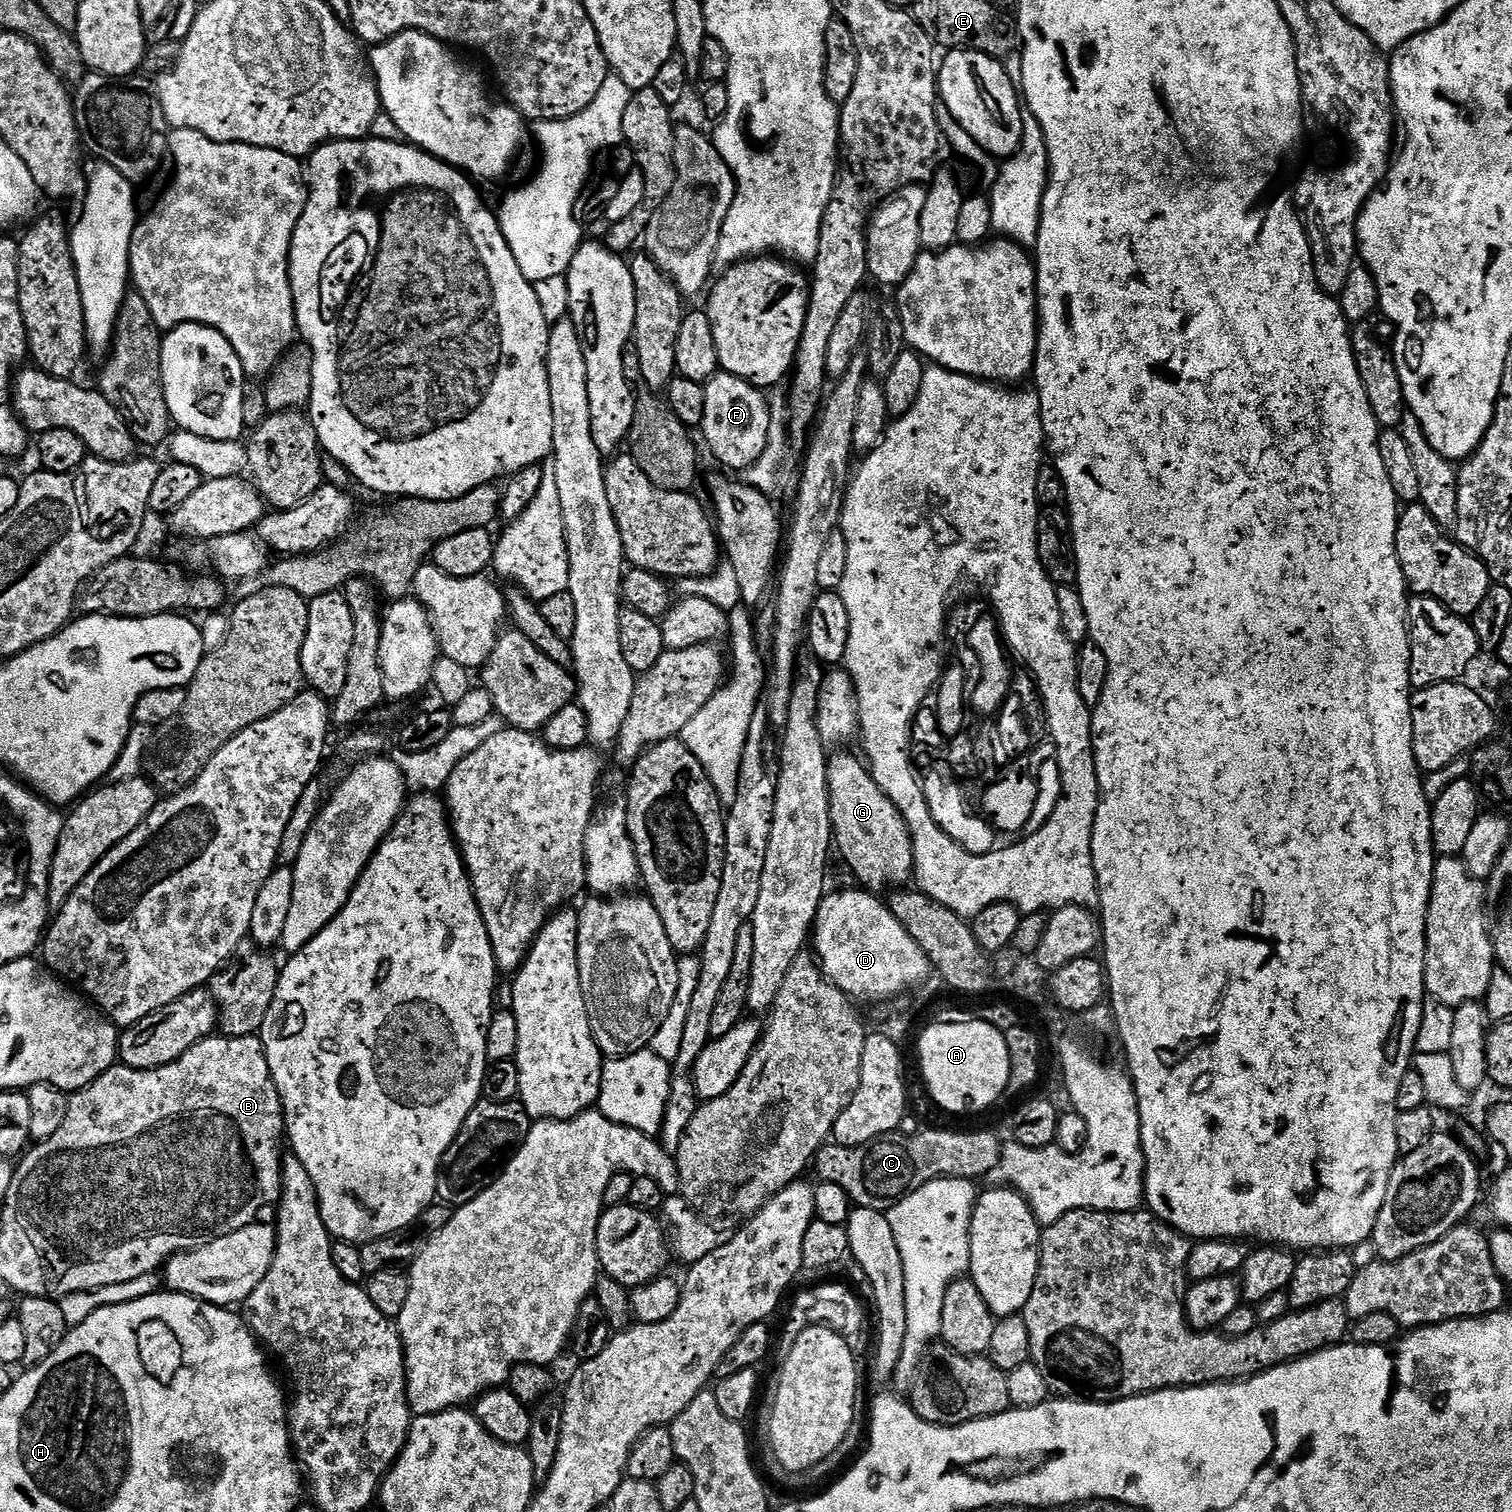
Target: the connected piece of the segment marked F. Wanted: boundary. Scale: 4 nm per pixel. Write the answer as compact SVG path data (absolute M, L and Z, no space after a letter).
M712 370L707 373L703 377L702 383L699 385L698 396L700 396L700 432L698 428L698 436L702 441L703 447L705 449L708 448L713 452L714 455L717 456L720 460L725 460L728 464L743 464L747 465L749 462L756 460L756 458L761 453L761 449L765 445L765 436L768 432L768 421L769 421L769 413L766 411L765 401L760 401L761 393L758 391L757 387L752 385L749 380L744 380L741 377L735 377L734 374L730 374L723 370Z

